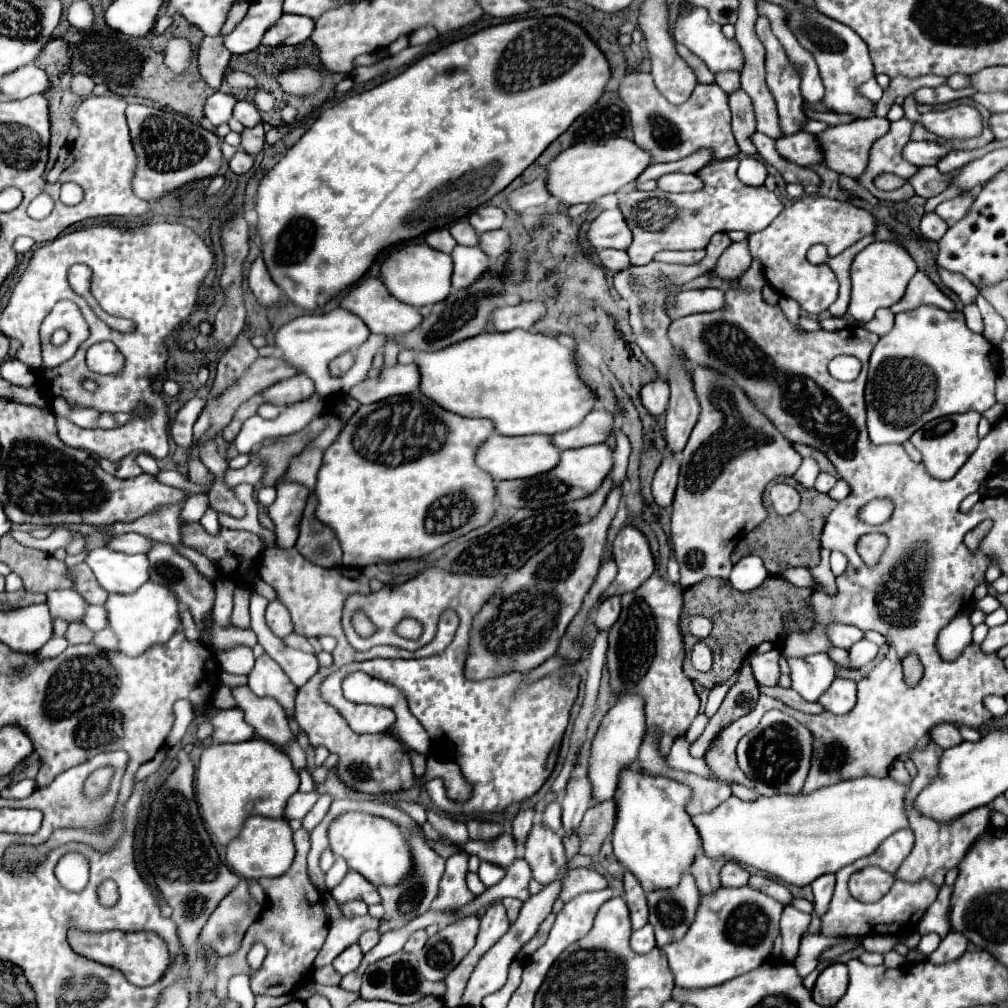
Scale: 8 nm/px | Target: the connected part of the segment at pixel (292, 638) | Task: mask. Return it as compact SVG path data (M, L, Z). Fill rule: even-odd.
M290 633L290 635L288 635L288 637L284 637L282 641L284 641L284 645L288 645L288 647L292 647L292 649L300 649L300 651L308 651L308 653L314 653L312 645L308 643L308 639L306 639L304 635L296 635L296 633Z

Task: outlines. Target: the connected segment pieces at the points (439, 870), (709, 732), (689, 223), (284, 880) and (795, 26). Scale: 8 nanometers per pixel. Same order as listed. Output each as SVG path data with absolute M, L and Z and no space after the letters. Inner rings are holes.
M406 833L406 839L410 841L410 847L412 847L414 857L416 857L416 871L414 871L414 875L412 875L406 883L402 883L402 885L396 885L396 887L384 887L384 885L382 885L382 887L378 887L378 893L380 893L380 897L382 897L382 907L384 907L384 917L380 919L380 927L378 927L380 935L384 935L384 933L388 933L388 931L392 931L392 929L400 929L400 927L404 927L406 923L410 923L414 917L426 913L426 911L430 909L432 899L434 899L436 893L438 893L438 881L440 881L440 877L442 877L442 873L444 873L444 863L446 863L446 861L444 861L440 855L436 855L436 853L426 845L426 841L424 841L422 835L418 835L418 833Z
M744 659L738 673L740 673L740 677L730 687L730 691L728 691L726 699L722 701L718 713L710 719L708 727L698 737L698 741L692 743L692 747L690 747L692 757L704 757L704 753L708 751L710 743L716 739L720 729L726 729L732 721L744 717L746 713L750 713L756 707L756 699L758 699L760 691L758 691L758 681L752 675L748 659Z
M732 157L728 161L712 161L704 169L698 171L698 177L704 179L704 189L698 193L666 193L666 191L628 191L620 193L620 211L634 235L634 241L628 249L632 265L646 265L654 259L656 253L666 249L704 249L710 237L718 231L745 231L752 234L768 227L784 209L782 201L770 193L764 185L754 187L746 185L736 177L738 159Z
M300 827L298 831L294 831L294 843L296 843L296 859L290 871L286 871L282 877L276 879L260 879L260 885L268 895L266 907L262 909L262 915L248 927L248 933L244 935L238 953L216 959L212 965L212 971L216 975L214 993L220 1001L228 997L228 981L240 973L248 975L254 995L280 997L298 989L306 981L306 973L310 975L312 971L312 963L328 935L328 919L320 907L320 893L314 889L314 885L306 875L306 853L310 849L310 833L304 827ZM256 941L264 943L264 947L268 949L268 955L260 965L260 969L252 969L246 961L250 947Z
M808 9L806 13L792 11L788 15L788 25L800 45L804 45L816 59L822 83L826 87L826 95L822 103L830 107L836 113L852 113L858 117L870 117L872 113L860 113L862 111L862 99L856 93L856 87L868 79L874 77L874 65L868 55L868 47L864 41L846 25L818 13L816 9Z

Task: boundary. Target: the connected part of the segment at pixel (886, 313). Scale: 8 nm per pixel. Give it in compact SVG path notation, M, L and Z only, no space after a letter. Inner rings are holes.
M878 309L872 321L868 321L868 323L858 321L856 325L858 327L866 327L868 331L872 331L876 335L886 335L892 329L892 325L894 325L894 313L890 309Z

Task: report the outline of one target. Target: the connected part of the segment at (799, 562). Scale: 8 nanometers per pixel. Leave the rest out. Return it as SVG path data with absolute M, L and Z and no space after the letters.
M776 477L772 483L790 483L794 487L798 487L800 495L802 495L802 505L798 507L798 511L794 511L792 515L780 517L770 503L766 501L766 507L770 509L768 517L764 523L760 523L756 529L752 529L734 549L734 557L744 557L744 555L760 555L764 565L768 567L770 573L776 573L776 569L780 567L816 567L820 563L820 535L822 535L822 527L826 523L826 517L830 515L830 511L838 505L834 499L830 499L824 493L818 493L816 489L806 489L802 485L796 483L796 479L788 479L788 477Z

